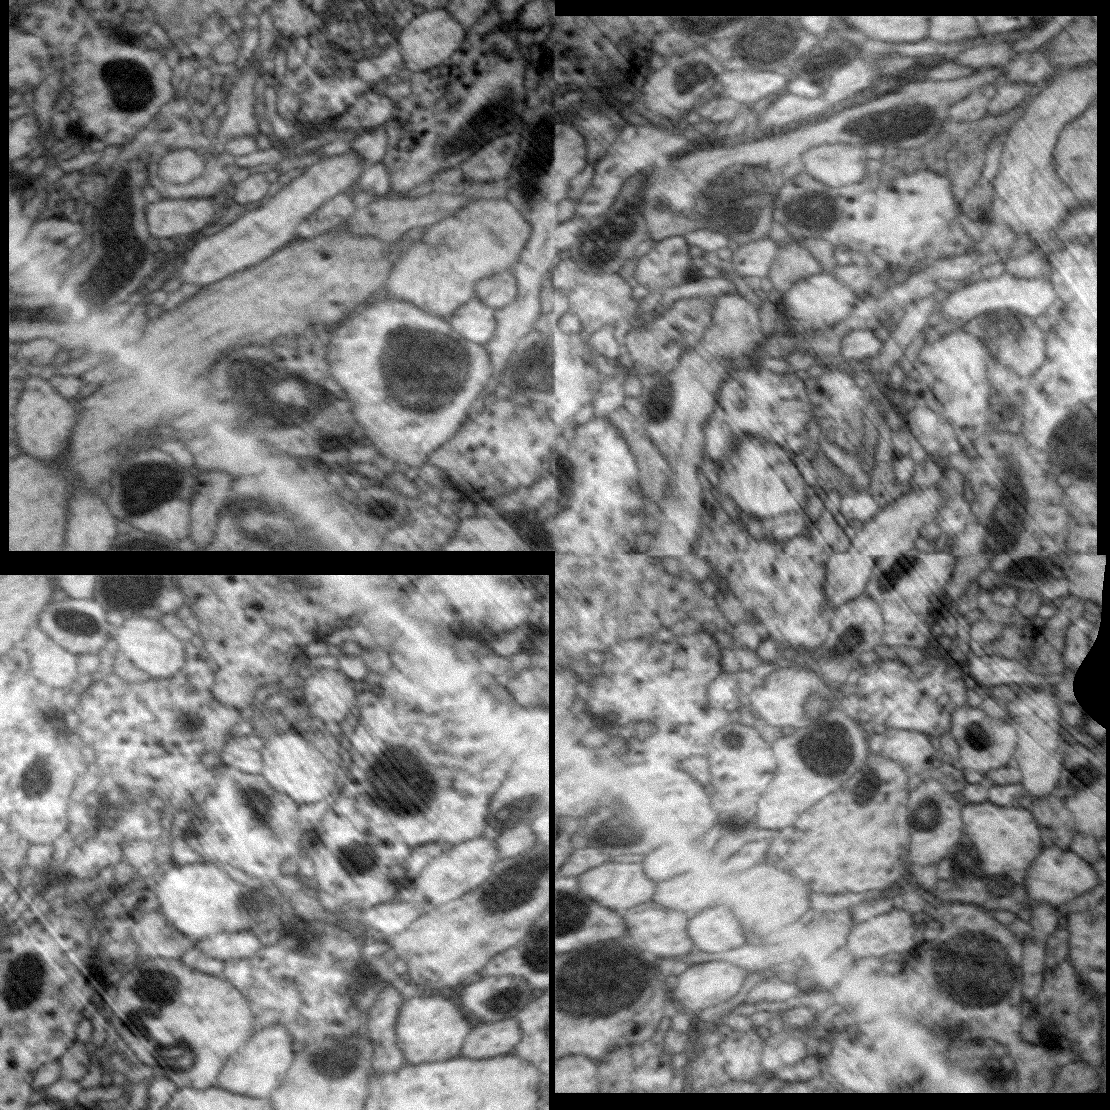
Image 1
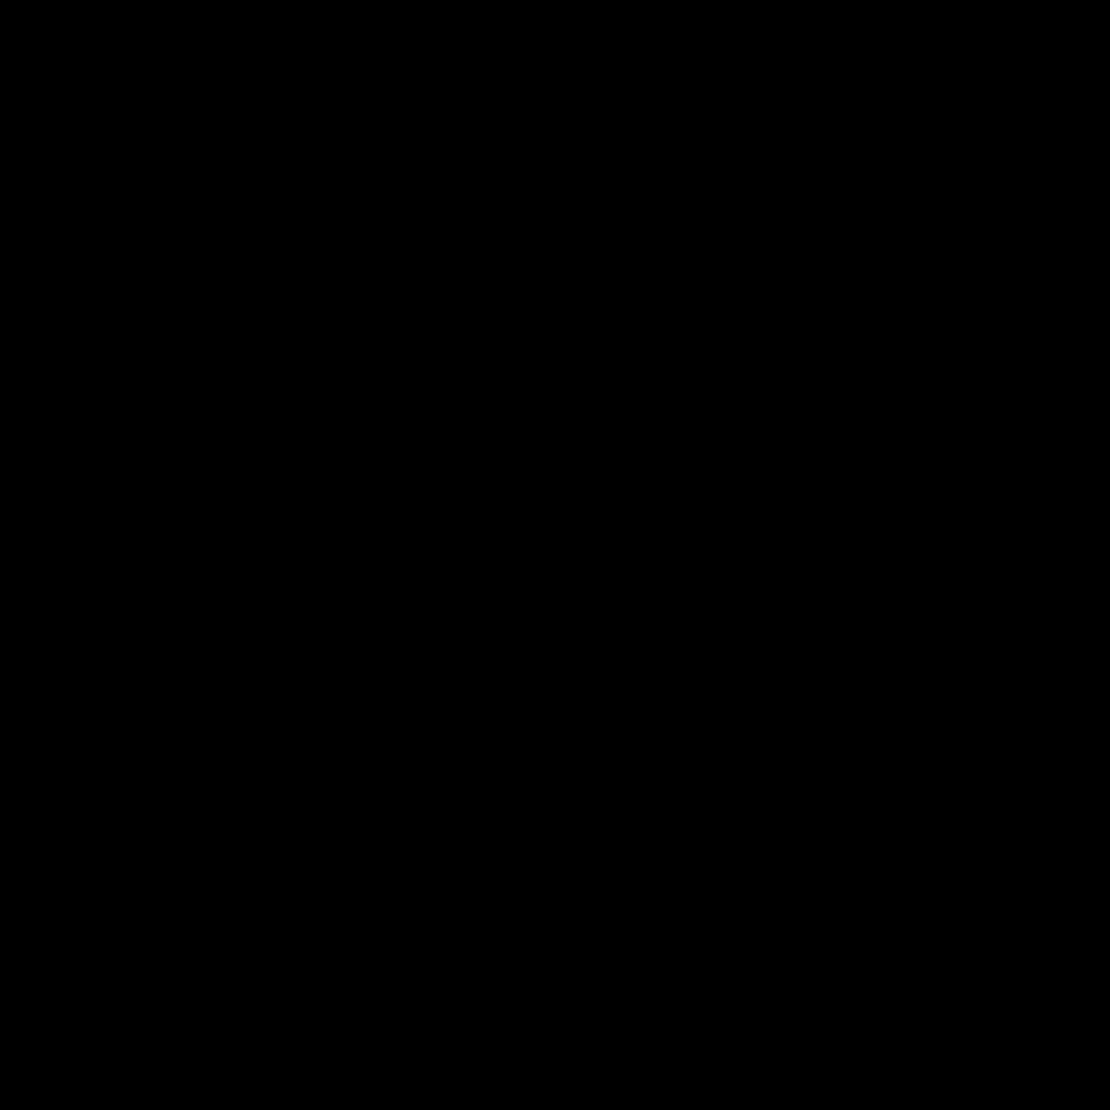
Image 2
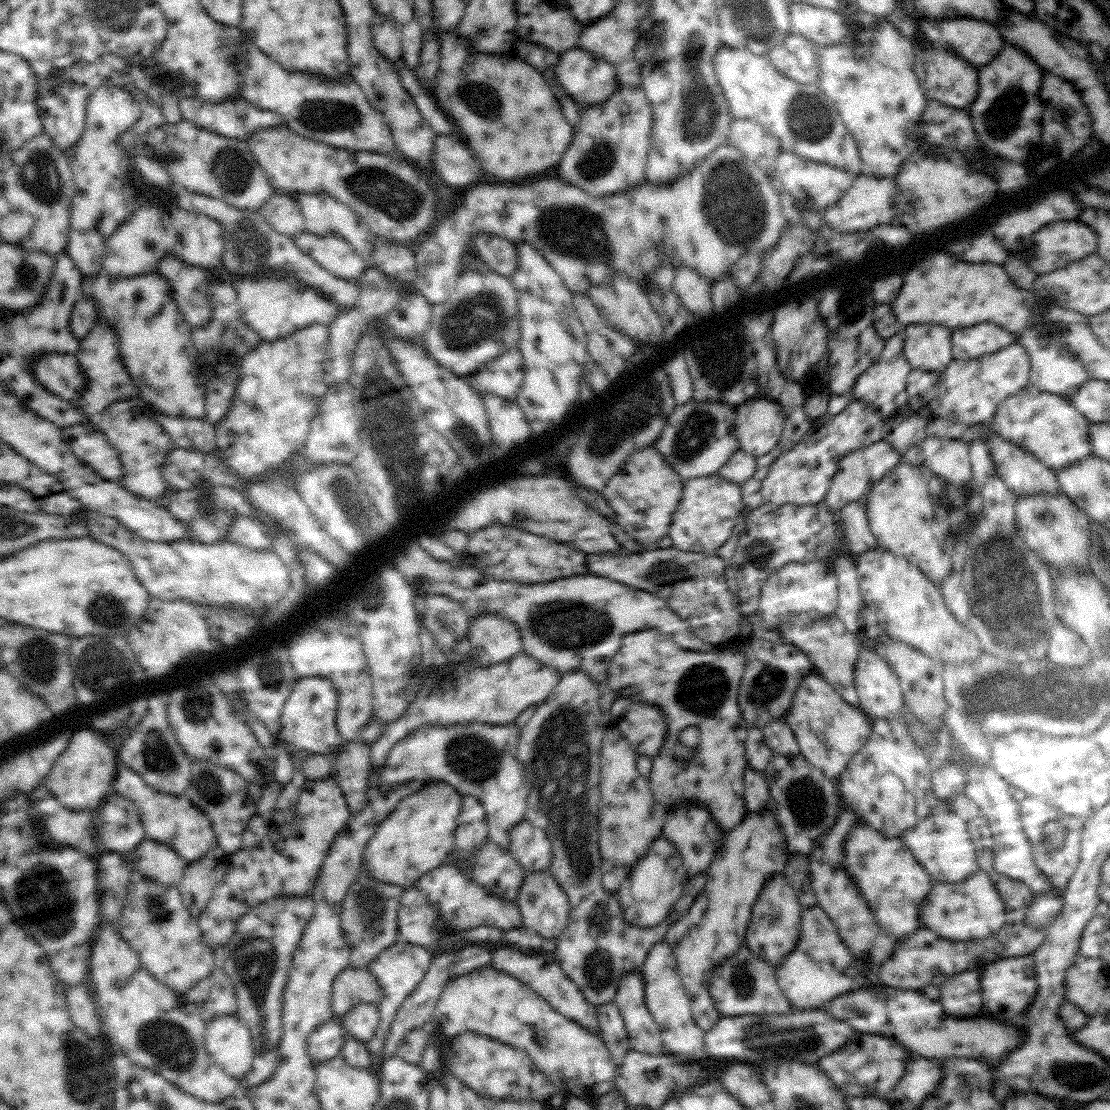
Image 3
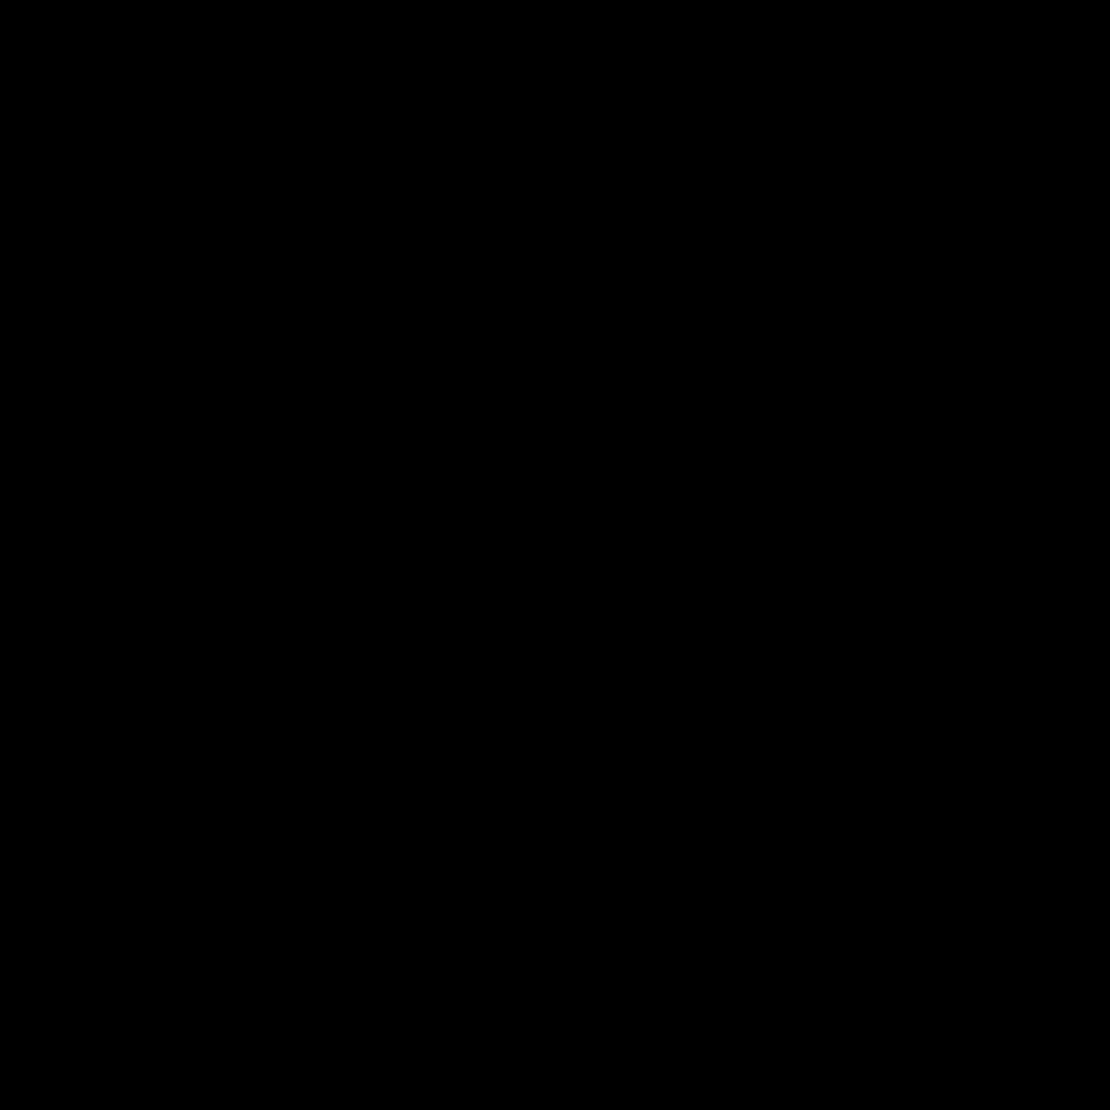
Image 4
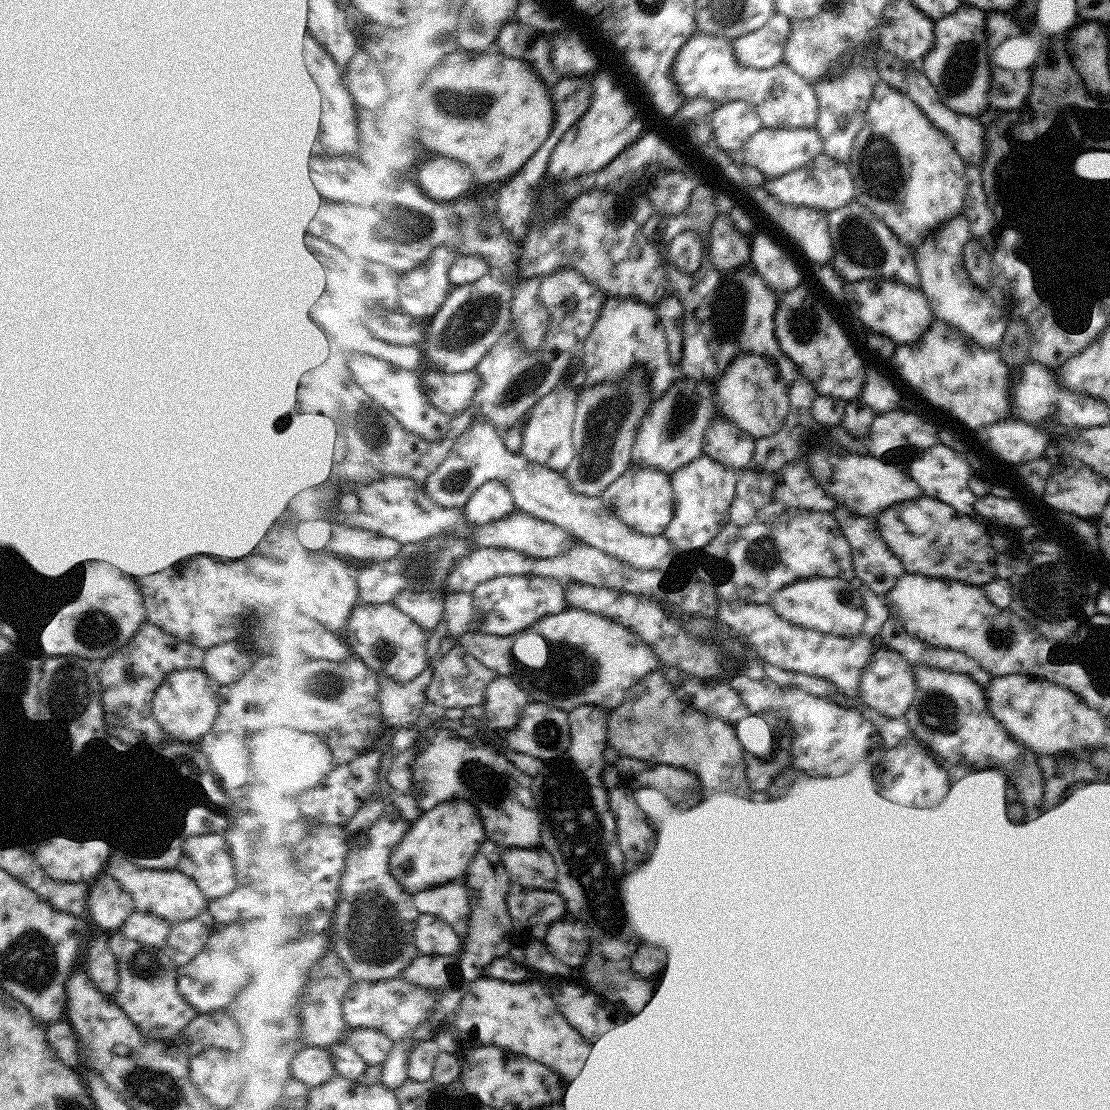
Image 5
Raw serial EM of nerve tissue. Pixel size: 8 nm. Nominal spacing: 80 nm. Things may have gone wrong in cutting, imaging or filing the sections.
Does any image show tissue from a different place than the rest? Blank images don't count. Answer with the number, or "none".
1

